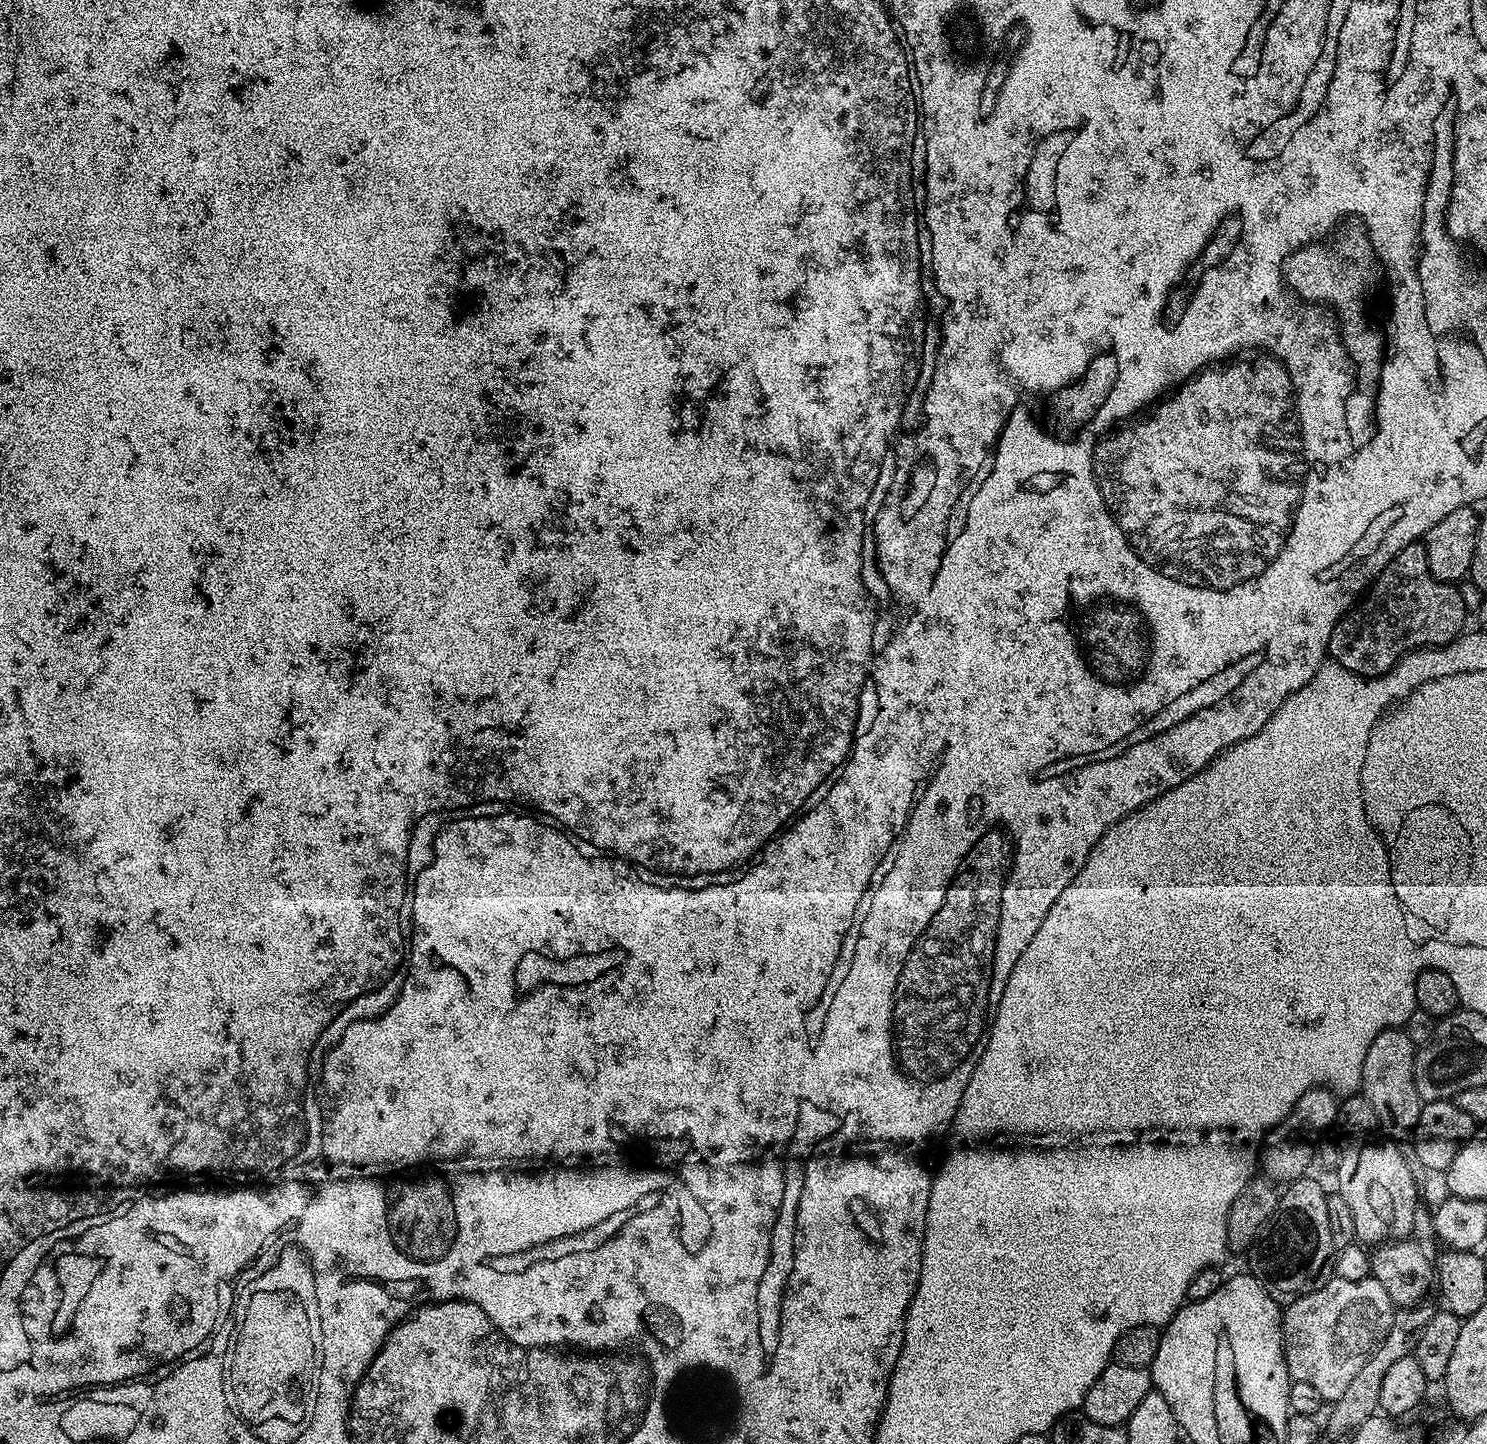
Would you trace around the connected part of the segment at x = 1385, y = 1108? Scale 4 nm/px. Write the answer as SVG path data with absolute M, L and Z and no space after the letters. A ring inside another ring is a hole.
M1388 1028L1366 1050L1366 1062L1362 1062L1362 1078L1359 1091L1374 1106L1381 1122L1408 1120L1415 1122L1420 1113L1421 1098L1414 1086L1414 1066L1418 1048L1400 1028Z

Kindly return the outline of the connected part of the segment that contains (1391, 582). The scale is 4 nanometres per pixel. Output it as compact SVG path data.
M1417 542L1398 550L1396 557L1376 575L1363 599L1336 623L1334 634L1330 634L1328 656L1359 676L1385 676L1401 656L1413 650L1443 646L1455 640L1465 631L1464 619L1469 619L1469 616L1459 587L1442 582L1430 574L1426 550L1423 543Z

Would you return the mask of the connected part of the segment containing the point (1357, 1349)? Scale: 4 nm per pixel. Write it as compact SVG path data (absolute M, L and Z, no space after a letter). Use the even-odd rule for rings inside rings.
M1335 1278L1328 1279L1325 1279L1313 1292L1299 1296L1283 1309L1284 1361L1292 1380L1315 1386L1318 1394L1322 1394L1326 1402L1335 1402L1338 1398L1342 1398L1343 1392L1350 1387L1350 1382L1357 1376L1358 1370L1366 1366L1366 1358L1370 1358L1370 1354L1390 1330L1394 1305L1390 1294L1386 1294L1386 1286L1382 1286L1382 1282L1377 1280L1369 1278L1348 1282Z

